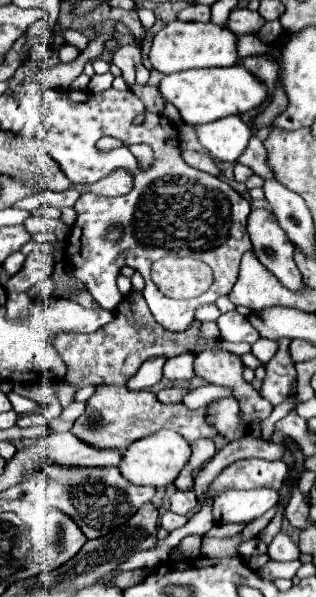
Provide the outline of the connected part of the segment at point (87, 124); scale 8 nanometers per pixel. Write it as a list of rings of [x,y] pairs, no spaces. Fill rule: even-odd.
[[[52,88],[42,92],[40,112],[44,128],[42,146],[54,156],[72,182],[92,184],[116,168],[126,168],[134,176],[134,188],[126,196],[106,198],[84,194],[78,198],[74,204],[78,218],[70,228],[70,238],[66,240],[64,250],[66,264],[74,270],[74,276],[86,284],[94,300],[110,312],[116,310],[116,304],[120,304],[122,298],[116,286],[120,268],[132,266],[146,280],[144,298],[156,322],[172,332],[182,332],[192,324],[196,306],[216,302],[232,290],[238,276],[240,256],[252,248],[246,230],[250,214],[248,200],[220,178],[190,168],[180,156],[176,126],[162,114],[146,112],[142,100],[132,90],[108,88],[106,92],[78,92]],[[140,112],[146,112],[146,122],[136,126],[134,118]],[[102,136],[118,138],[122,146],[110,152],[100,152],[96,142]],[[132,144],[148,144],[152,148],[154,162],[148,170],[140,170],[138,160],[128,150]],[[116,224],[122,228],[122,236],[120,240],[108,240],[108,232]],[[162,256],[188,256],[206,262],[214,272],[210,290],[190,300],[164,296],[150,278],[154,260],[160,260]]]

